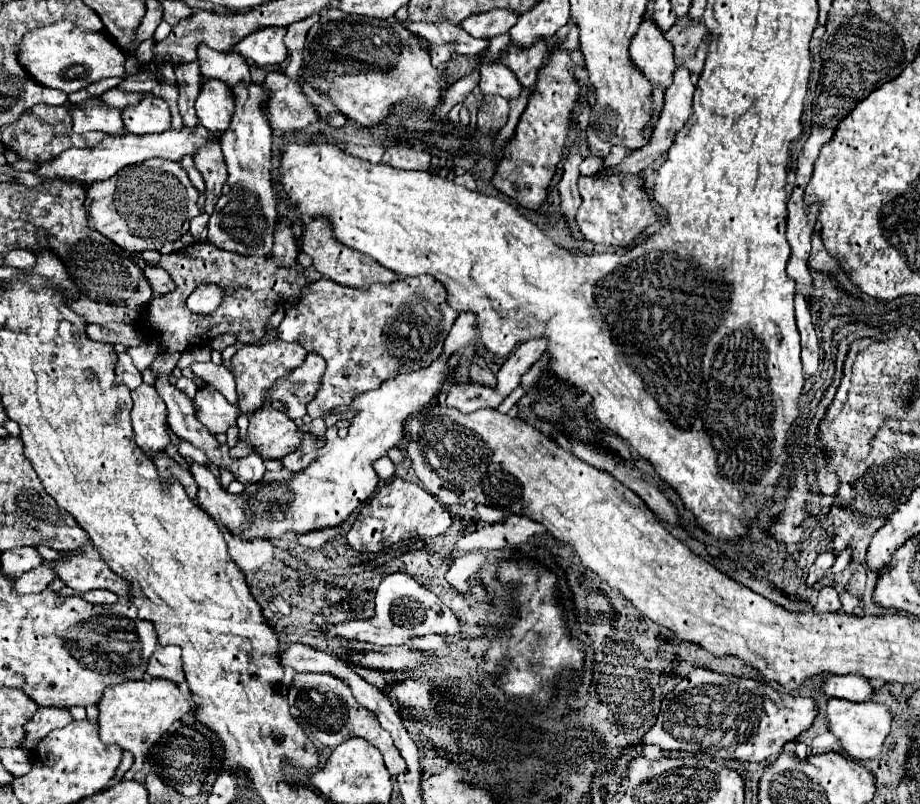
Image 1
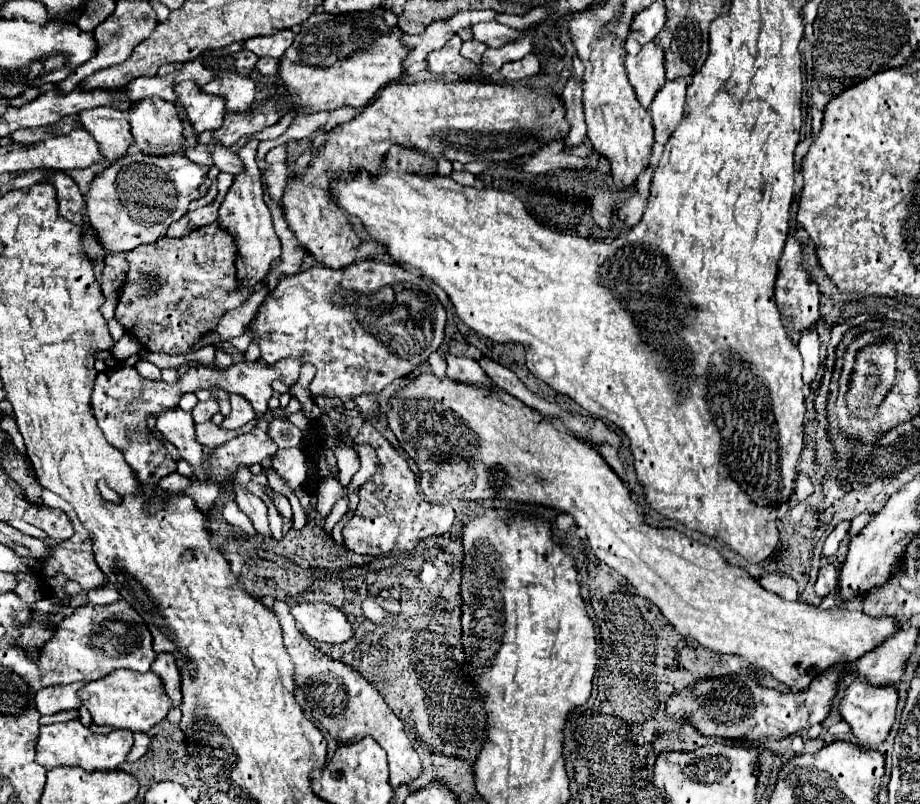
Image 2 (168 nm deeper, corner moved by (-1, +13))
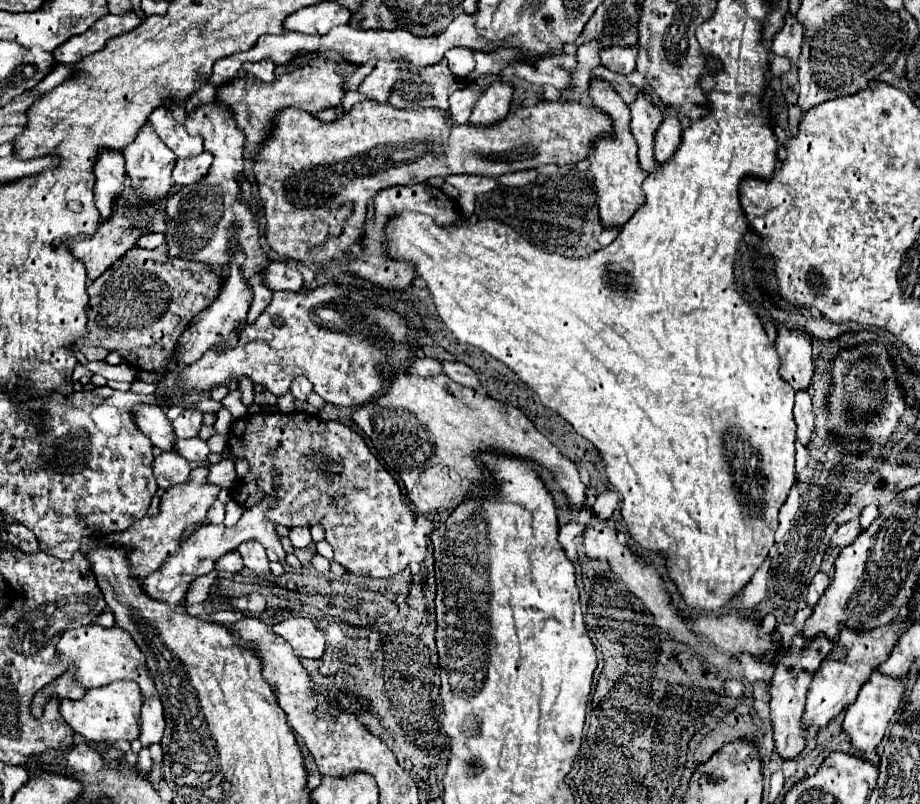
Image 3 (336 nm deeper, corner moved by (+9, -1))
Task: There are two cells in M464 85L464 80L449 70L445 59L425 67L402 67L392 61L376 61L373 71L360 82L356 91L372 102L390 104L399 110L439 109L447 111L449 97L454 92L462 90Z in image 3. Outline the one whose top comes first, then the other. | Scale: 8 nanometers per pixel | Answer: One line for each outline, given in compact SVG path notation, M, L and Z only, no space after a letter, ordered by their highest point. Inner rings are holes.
M445 59L425 67L402 67L394 81L386 104L399 110L439 109L447 111L449 97L464 87L464 80L458 78L446 65Z
M376 61L373 71L360 82L356 91L372 102L385 104L401 70L402 65L392 61Z

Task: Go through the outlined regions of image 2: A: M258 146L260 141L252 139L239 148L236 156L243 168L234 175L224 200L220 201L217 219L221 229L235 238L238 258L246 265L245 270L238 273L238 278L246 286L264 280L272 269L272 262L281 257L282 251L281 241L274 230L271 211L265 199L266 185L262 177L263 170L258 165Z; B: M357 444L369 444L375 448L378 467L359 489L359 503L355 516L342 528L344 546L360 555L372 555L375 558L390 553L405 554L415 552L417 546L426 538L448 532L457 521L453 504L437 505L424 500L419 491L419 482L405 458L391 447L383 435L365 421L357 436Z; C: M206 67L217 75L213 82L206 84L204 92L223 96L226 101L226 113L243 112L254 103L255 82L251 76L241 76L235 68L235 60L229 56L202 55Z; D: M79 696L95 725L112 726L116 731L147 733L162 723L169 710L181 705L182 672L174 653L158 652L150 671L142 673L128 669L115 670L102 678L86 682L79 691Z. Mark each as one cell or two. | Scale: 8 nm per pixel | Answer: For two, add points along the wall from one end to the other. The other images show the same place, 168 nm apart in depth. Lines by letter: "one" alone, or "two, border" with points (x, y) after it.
A: one
B: one
C: one
D: two, border (150, 671), (154, 671), (160, 677), (173, 706)

